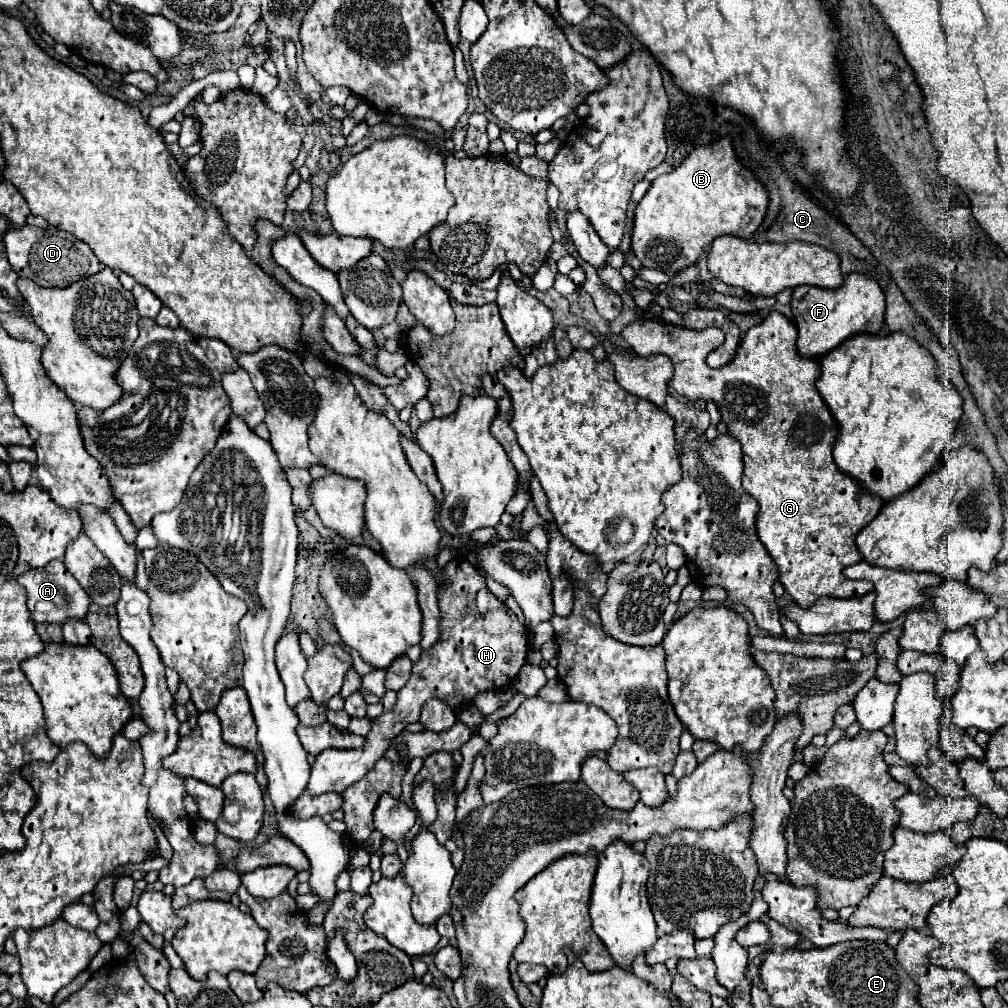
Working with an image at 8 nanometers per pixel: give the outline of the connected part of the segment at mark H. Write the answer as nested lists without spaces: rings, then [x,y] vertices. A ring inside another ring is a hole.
[[[451,560],[445,566],[445,574],[449,582],[441,584],[437,594],[441,608],[441,642],[437,642],[431,650],[423,652],[421,660],[413,664],[411,680],[397,692],[395,706],[373,720],[373,728],[367,734],[365,744],[357,750],[349,750],[351,756],[345,756],[345,768],[335,768],[335,750],[327,750],[317,756],[307,786],[311,794],[343,792],[345,788],[361,780],[375,766],[375,760],[383,758],[385,750],[389,748],[389,742],[397,734],[401,734],[409,722],[419,720],[421,706],[429,698],[445,700],[451,708],[457,708],[463,702],[471,702],[477,692],[499,690],[503,686],[509,686],[511,680],[519,674],[529,652],[529,636],[525,636],[525,626],[521,626],[519,618],[487,590],[485,578],[479,576],[479,572],[467,560]],[[493,610],[511,616],[509,628],[501,634],[485,632],[485,614],[491,614]]]

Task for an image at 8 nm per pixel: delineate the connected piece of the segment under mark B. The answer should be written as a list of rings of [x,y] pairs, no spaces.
[[[723,136],[711,144],[697,146],[673,172],[659,176],[645,198],[639,202],[635,210],[635,226],[633,226],[633,252],[643,262],[645,268],[663,270],[667,274],[677,274],[679,270],[695,264],[699,254],[711,246],[717,236],[735,234],[741,238],[749,238],[761,224],[767,214],[769,194],[759,178],[745,168],[737,152],[733,148],[733,140]]]

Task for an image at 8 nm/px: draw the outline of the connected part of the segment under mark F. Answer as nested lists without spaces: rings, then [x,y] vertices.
[[[851,272],[847,274],[847,284],[839,286],[837,290],[821,290],[819,286],[797,286],[793,290],[791,310],[799,330],[799,354],[819,358],[853,334],[881,332],[885,320],[885,294],[875,278]]]

